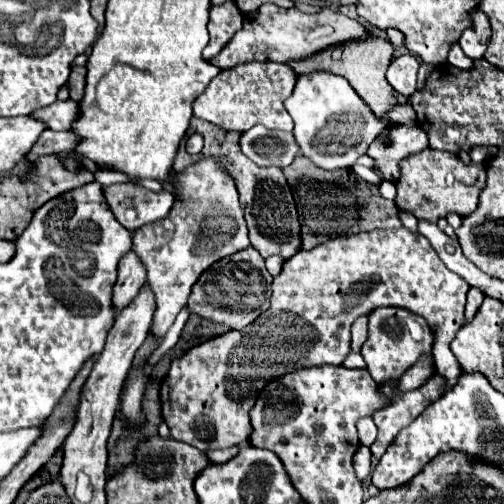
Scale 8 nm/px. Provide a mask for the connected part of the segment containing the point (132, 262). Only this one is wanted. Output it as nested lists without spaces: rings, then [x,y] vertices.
[[[129,250],[119,262],[119,278],[113,290],[115,308],[123,310],[129,304],[129,300],[135,298],[135,294],[139,294],[145,282],[147,282],[145,266],[139,260],[139,256],[133,250]]]

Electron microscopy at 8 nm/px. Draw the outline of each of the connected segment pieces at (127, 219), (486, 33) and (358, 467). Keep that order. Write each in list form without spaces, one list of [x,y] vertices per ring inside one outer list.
[[[111,184],[105,188],[105,198],[115,218],[131,232],[143,224],[161,220],[173,204],[171,192],[151,192],[139,184]]]
[[[475,10],[473,18],[475,18],[475,28],[469,28],[467,32],[461,34],[459,46],[465,52],[465,56],[479,60],[483,58],[487,40],[491,38],[491,26],[489,26],[489,18],[481,10]]]
[[[359,446],[359,450],[355,452],[355,472],[359,476],[359,480],[365,480],[371,474],[371,452],[367,446]]]

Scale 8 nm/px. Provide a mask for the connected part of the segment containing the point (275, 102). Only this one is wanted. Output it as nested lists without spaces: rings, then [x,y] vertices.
[[[245,62],[229,70],[221,70],[207,90],[195,100],[193,114],[227,130],[245,132],[255,124],[275,130],[293,130],[293,120],[283,108],[285,98],[291,96],[297,74],[289,64],[277,62]]]

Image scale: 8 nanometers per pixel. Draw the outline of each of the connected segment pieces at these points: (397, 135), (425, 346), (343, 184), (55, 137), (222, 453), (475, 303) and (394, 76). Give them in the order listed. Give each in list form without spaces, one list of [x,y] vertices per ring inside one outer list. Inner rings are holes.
[[[397,126],[387,132],[389,142],[379,144],[381,154],[373,154],[381,162],[375,162],[373,168],[381,174],[383,180],[387,182],[397,182],[401,172],[399,172],[399,162],[411,154],[423,152],[429,142],[427,142],[427,132],[419,126]]]
[[[375,308],[369,314],[369,338],[361,348],[361,354],[367,362],[367,370],[375,382],[383,380],[395,380],[401,378],[401,374],[415,364],[423,354],[431,352],[433,336],[431,328],[425,322],[425,318],[405,310],[405,308]]]
[[[297,156],[293,160],[291,166],[287,166],[285,170],[285,178],[293,190],[293,198],[299,210],[299,218],[301,218],[301,238],[303,238],[303,250],[311,250],[331,238],[343,236],[343,234],[353,234],[359,230],[371,230],[371,228],[401,228],[401,222],[397,218],[399,208],[395,206],[393,200],[385,200],[379,194],[379,184],[369,184],[363,178],[359,178],[355,172],[351,172],[351,168],[341,168],[341,170],[323,170],[319,166],[315,166],[309,158],[305,156]]]
[[[45,130],[43,136],[39,136],[35,148],[31,148],[31,152],[27,154],[27,158],[33,162],[35,158],[47,156],[47,154],[71,154],[71,152],[75,152],[79,142],[81,142],[81,138],[75,132]]]
[[[233,446],[233,448],[225,448],[225,450],[213,450],[213,452],[207,452],[207,456],[217,464],[223,464],[223,462],[229,462],[231,458],[235,458],[239,454],[239,448]]]
[[[471,288],[467,292],[467,308],[465,308],[465,320],[467,322],[475,316],[475,312],[477,312],[477,308],[479,308],[481,302],[483,302],[483,292],[479,288]]]
[[[405,54],[405,56],[399,56],[391,62],[391,66],[387,70],[387,80],[399,94],[409,98],[415,92],[417,70],[419,70],[417,58]]]

